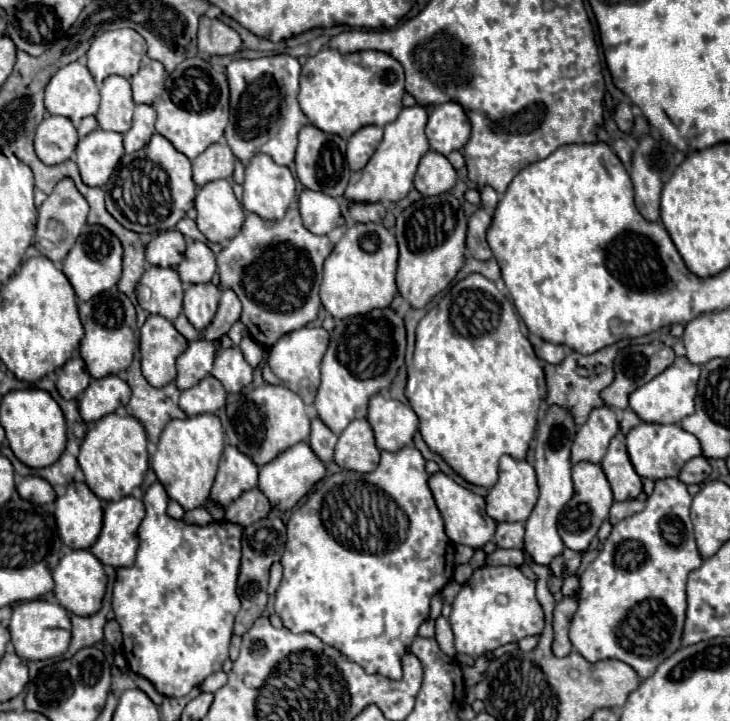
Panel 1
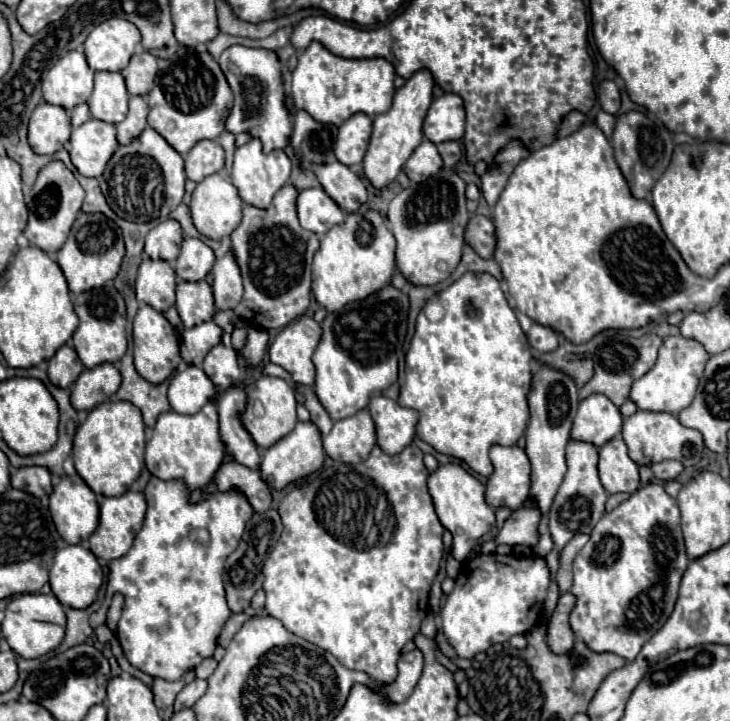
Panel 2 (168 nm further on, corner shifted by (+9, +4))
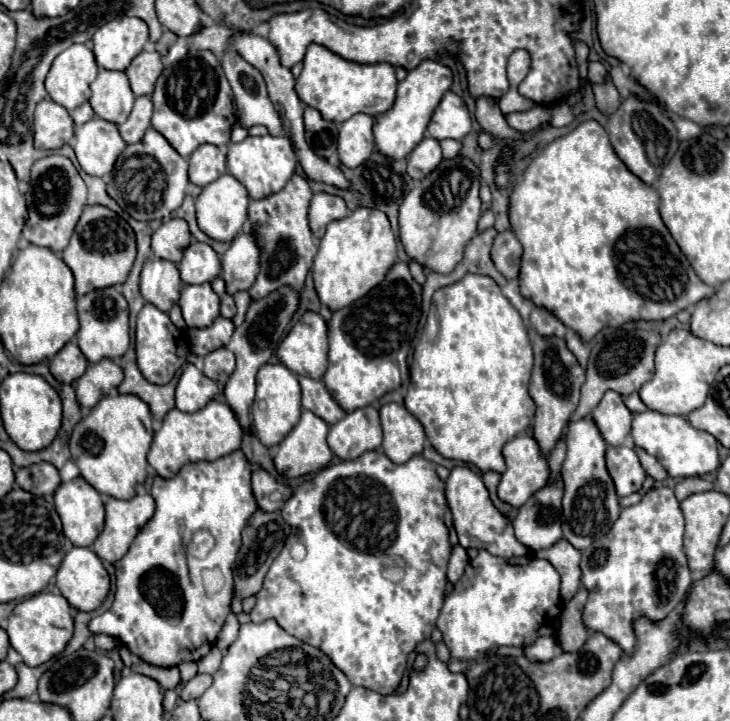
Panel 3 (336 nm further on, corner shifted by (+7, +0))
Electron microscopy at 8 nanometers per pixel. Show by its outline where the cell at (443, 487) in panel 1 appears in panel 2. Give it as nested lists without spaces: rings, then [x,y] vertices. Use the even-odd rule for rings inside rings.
[[[446,464],[430,474],[428,490],[434,500],[438,518],[442,520],[444,528],[448,528],[454,536],[454,544],[452,544],[454,558],[460,562],[470,559],[468,548],[469,552],[472,552],[476,545],[486,540],[486,534],[492,535],[492,526],[496,524],[494,508],[490,508],[484,500],[484,490],[486,490],[484,484],[478,478],[474,478],[470,472],[466,472],[460,464]]]

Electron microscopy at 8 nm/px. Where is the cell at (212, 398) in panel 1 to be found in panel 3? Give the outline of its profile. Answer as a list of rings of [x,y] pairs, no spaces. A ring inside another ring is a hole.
[[[186,364],[176,386],[176,408],[182,412],[196,412],[204,408],[216,392],[218,384],[214,380],[208,380],[194,364]]]

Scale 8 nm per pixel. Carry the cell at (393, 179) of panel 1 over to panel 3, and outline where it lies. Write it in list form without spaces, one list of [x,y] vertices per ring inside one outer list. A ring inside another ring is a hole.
[[[422,60],[412,72],[408,72],[406,80],[402,80],[398,84],[398,94],[396,94],[394,106],[388,112],[374,118],[372,132],[374,132],[376,148],[380,150],[380,154],[394,158],[394,160],[406,158],[412,152],[412,148],[416,148],[416,144],[420,144],[420,140],[424,140],[428,122],[430,122],[436,106],[440,104],[442,96],[448,92],[450,84],[452,84],[450,68],[446,68],[434,60]]]

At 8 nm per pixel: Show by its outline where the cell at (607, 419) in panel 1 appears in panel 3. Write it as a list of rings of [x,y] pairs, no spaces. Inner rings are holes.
[[[608,390],[590,416],[592,416],[594,424],[598,426],[606,444],[610,444],[610,446],[624,444],[626,436],[630,434],[632,412],[624,406],[624,400],[620,394]]]

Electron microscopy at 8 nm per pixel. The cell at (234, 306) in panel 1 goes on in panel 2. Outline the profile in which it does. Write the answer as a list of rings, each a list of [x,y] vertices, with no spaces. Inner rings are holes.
[[[226,252],[222,258],[216,260],[214,268],[214,300],[218,310],[236,308],[242,298],[242,274],[238,272],[238,262],[234,260],[234,252]]]

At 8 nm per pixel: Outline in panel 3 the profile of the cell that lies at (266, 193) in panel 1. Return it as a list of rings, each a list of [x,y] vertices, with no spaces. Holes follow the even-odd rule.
[[[248,136],[238,144],[228,144],[228,172],[240,180],[252,200],[268,198],[290,180],[296,168],[296,154],[286,136]]]

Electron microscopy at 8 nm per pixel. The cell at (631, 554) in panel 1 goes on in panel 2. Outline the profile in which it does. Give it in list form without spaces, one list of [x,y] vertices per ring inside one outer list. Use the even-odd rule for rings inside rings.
[[[650,482],[640,486],[626,502],[608,512],[594,526],[590,540],[574,558],[574,584],[570,590],[578,598],[570,614],[570,626],[574,634],[580,636],[594,652],[614,652],[626,660],[634,660],[642,646],[650,640],[650,636],[654,636],[654,632],[658,632],[658,628],[662,628],[674,610],[678,586],[686,568],[688,556],[680,530],[678,502],[666,494],[662,484]],[[656,590],[660,590],[660,598],[654,596]]]

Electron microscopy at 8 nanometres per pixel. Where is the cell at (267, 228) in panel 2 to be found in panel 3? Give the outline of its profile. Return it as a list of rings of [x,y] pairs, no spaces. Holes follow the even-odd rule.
[[[294,174],[288,184],[274,196],[268,196],[264,200],[252,200],[248,206],[248,220],[250,220],[250,232],[256,238],[256,244],[260,248],[260,272],[252,288],[248,290],[252,300],[266,298],[270,292],[290,286],[296,292],[302,292],[306,274],[312,268],[314,256],[316,256],[316,244],[314,236],[308,228],[308,204],[312,198],[312,190],[308,186],[308,180]]]

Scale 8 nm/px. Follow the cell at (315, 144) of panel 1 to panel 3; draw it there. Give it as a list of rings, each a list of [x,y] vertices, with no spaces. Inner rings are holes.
[[[308,108],[304,110],[304,126],[306,126],[306,142],[310,148],[328,160],[336,158],[336,136],[338,126],[334,122],[328,122],[320,116],[318,110]]]

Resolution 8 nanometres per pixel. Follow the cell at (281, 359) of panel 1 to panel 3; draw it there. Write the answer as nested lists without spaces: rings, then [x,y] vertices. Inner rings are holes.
[[[306,312],[278,346],[280,362],[300,376],[320,380],[328,368],[326,322],[316,312]]]

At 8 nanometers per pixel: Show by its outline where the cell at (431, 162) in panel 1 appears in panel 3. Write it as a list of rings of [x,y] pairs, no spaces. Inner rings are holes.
[[[426,136],[408,156],[408,174],[414,180],[422,180],[442,162],[442,152],[438,140]]]

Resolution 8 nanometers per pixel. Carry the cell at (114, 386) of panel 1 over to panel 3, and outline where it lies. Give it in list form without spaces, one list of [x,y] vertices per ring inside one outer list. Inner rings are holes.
[[[104,358],[96,364],[90,364],[84,376],[76,382],[76,400],[84,408],[94,408],[96,402],[118,388],[122,380],[122,368],[116,362]]]

